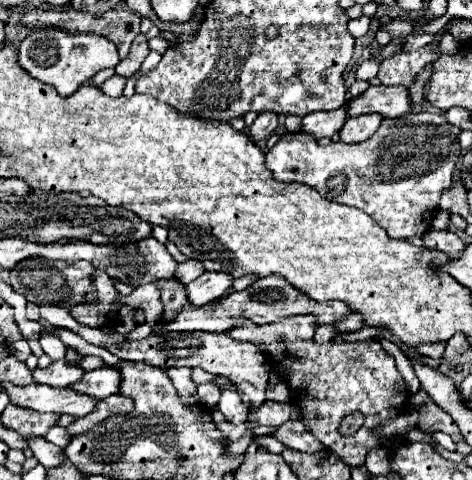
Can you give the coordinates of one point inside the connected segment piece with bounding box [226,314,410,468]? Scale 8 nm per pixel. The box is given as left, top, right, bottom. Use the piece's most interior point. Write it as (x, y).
(328, 381)

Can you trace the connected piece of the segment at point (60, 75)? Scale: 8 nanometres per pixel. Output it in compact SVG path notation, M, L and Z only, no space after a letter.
M46 26L40 30L32 30L22 42L18 50L20 64L34 78L50 84L62 96L74 94L82 84L88 84L92 76L104 68L114 68L120 58L116 52L116 44L100 34L70 34L56 26Z

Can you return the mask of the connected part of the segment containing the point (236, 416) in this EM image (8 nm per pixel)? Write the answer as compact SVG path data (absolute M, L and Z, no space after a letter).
M222 390L222 394L220 394L220 402L218 402L218 408L222 410L222 414L226 416L228 422L232 422L232 424L246 422L248 408L242 404L242 398L240 398L238 392Z

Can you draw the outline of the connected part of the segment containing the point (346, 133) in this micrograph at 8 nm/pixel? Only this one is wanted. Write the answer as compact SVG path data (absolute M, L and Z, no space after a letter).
M368 114L368 116L356 116L344 122L344 128L340 130L340 140L342 142L362 142L366 138L370 138L376 128L380 126L382 116L380 114Z

